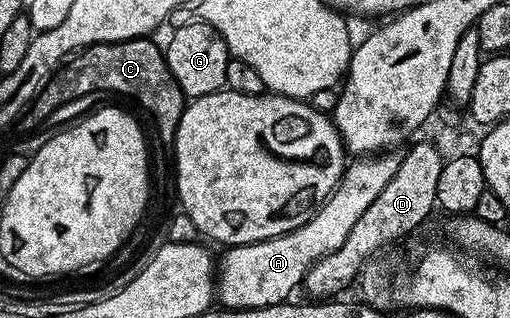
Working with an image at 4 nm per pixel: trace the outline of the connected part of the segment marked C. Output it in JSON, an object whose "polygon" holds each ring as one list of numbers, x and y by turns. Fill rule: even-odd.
{"polygon":[[143,37,125,39,119,43,93,43,69,56,46,80,34,100,18,114,17,130,30,131,38,126,41,128,48,116,60,109,60,105,68,105,68,101,76,101,76,97,84,97,97,91,115,91,118,95,135,99,154,118,159,137,166,145,173,144,174,134,178,132,188,100,180,85,176,85,176,77,172,77,168,69,163,48,159,44,157,47,152,40,153,38]]}

